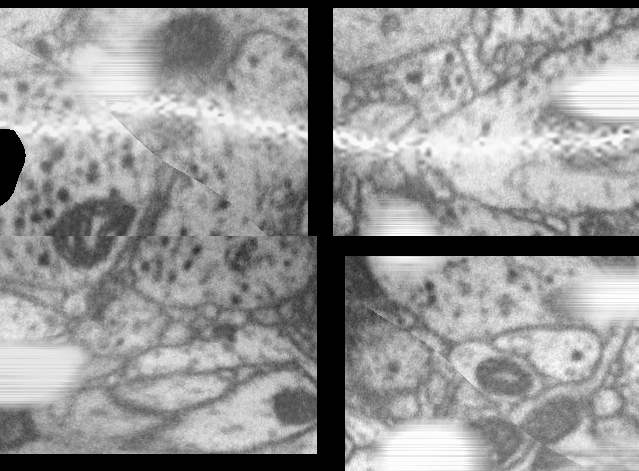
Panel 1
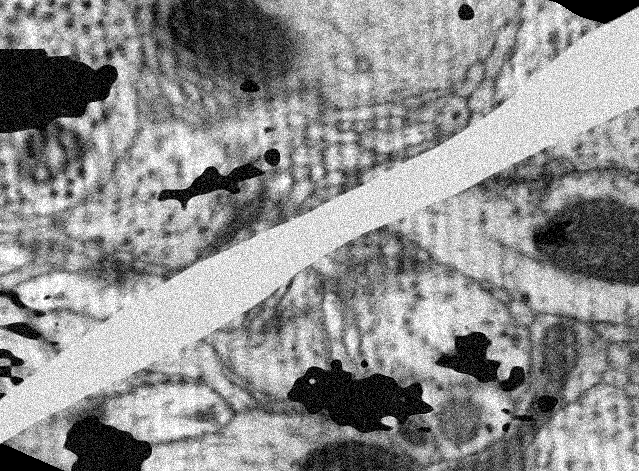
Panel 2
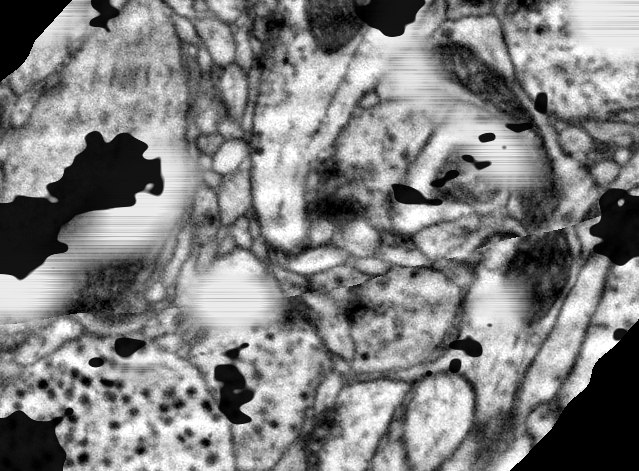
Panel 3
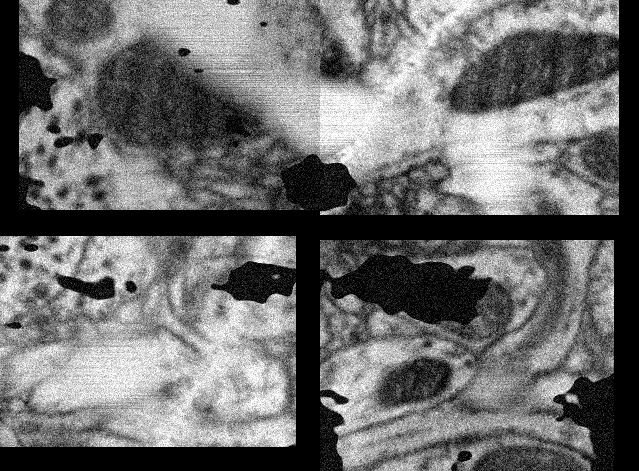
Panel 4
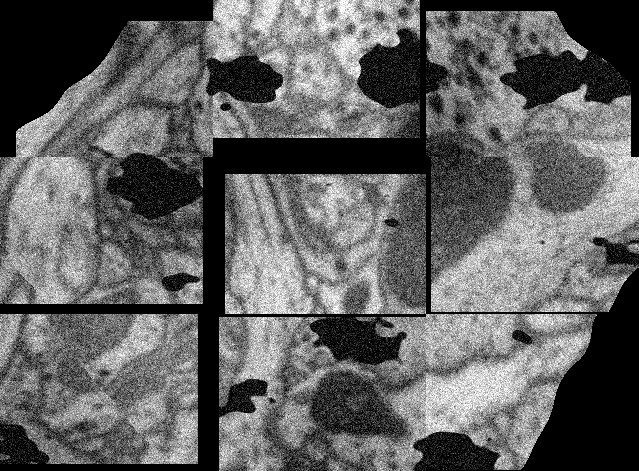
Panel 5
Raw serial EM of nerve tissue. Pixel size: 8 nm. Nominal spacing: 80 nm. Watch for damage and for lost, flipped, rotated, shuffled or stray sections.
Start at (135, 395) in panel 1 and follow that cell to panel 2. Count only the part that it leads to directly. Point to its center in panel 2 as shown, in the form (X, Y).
(67, 331)

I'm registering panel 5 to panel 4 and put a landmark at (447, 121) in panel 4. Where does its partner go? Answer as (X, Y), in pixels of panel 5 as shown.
(230, 439)

